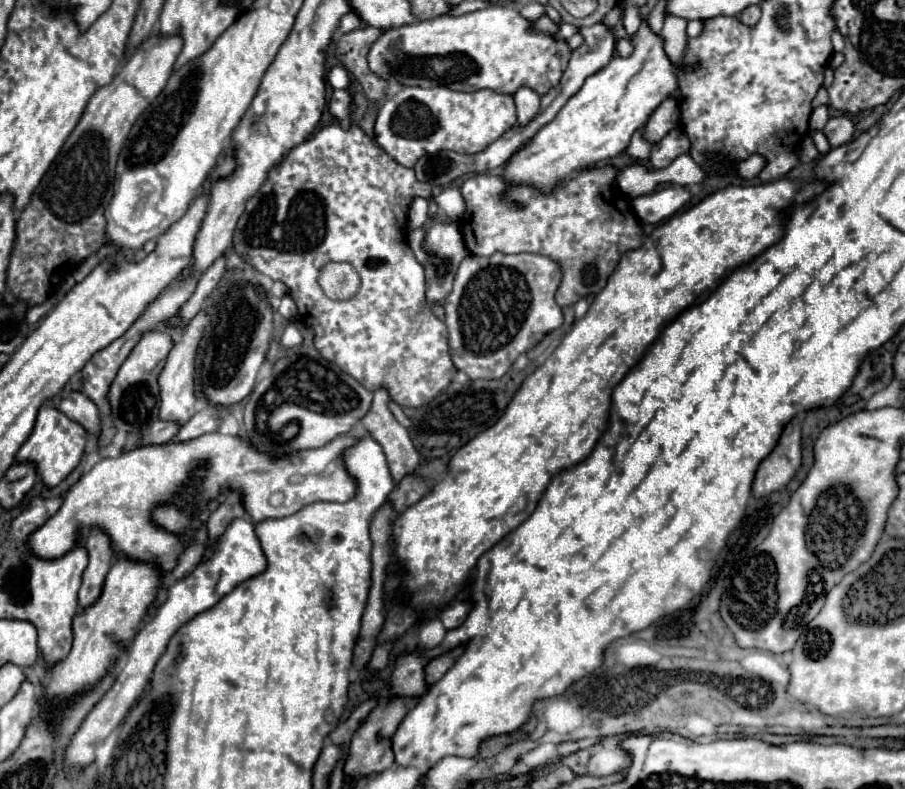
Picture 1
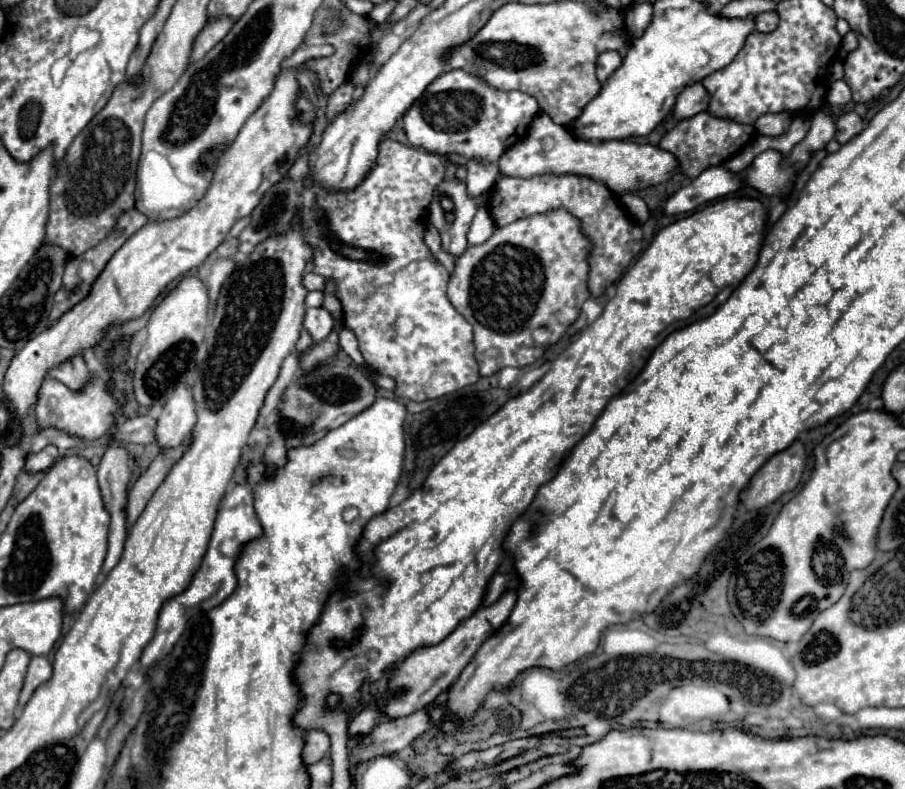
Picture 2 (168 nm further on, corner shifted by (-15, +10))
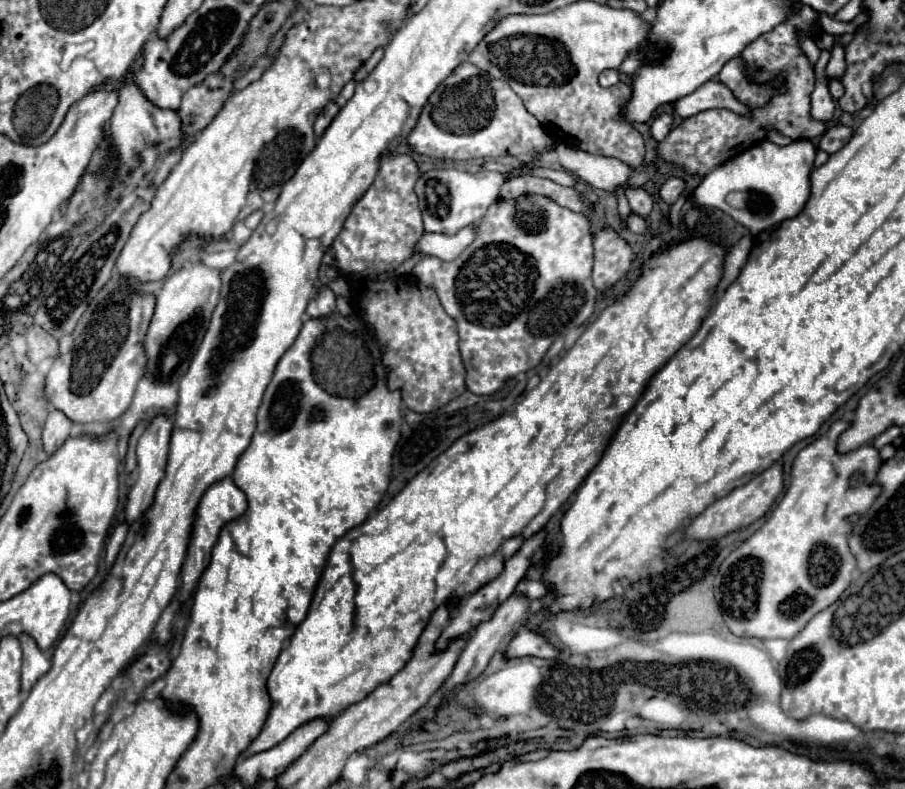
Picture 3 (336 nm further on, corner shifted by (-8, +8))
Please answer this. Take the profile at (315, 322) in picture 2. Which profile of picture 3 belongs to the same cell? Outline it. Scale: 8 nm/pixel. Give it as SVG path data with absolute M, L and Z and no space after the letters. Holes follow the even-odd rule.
M323 289L315 299L307 305L307 317L309 319L325 319L335 311L335 295L331 289Z

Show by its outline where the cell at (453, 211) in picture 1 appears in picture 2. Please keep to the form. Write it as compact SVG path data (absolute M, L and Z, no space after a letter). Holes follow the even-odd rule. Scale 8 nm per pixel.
M450 69L442 73L404 115L404 131L410 145L420 147L436 155L462 155L472 159L468 165L468 193L480 195L488 191L498 177L496 161L500 155L518 143L536 113L540 111L538 101L522 91L502 91L486 83L482 77L466 73L462 69ZM476 159L486 159L488 165L480 165Z

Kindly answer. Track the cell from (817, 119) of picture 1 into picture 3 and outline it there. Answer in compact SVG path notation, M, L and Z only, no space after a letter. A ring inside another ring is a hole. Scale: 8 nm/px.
M799 139L785 147L771 141L755 143L749 151L743 151L735 159L729 159L727 163L715 167L709 175L705 175L697 189L693 189L693 193L689 195L689 203L693 207L721 209L737 219L737 223L745 225L753 235L757 235L771 225L795 217L803 209L809 197L809 173L813 169L815 153L817 149L809 139ZM735 191L739 199L743 195L743 201L737 203L737 207L727 203L727 197Z

